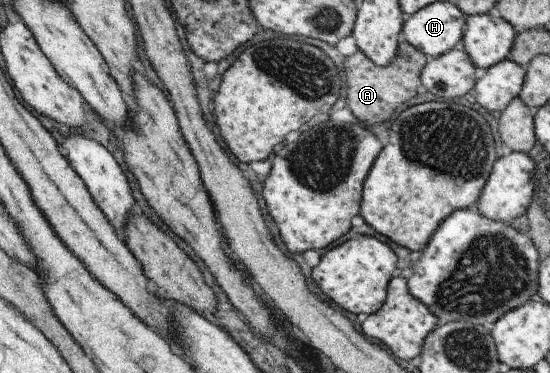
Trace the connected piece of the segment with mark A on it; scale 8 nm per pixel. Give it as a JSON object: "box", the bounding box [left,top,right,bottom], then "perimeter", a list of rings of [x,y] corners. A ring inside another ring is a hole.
{"box":[344,38,429,126],"perimeter":[[[404,38],[398,43],[396,58],[386,66],[378,66],[368,58],[360,49],[346,57],[344,68],[346,69],[347,91],[346,106],[350,112],[358,118],[360,124],[374,126],[390,118],[398,105],[404,104],[416,96],[421,85],[421,70],[429,61],[423,52],[414,48]]]}

